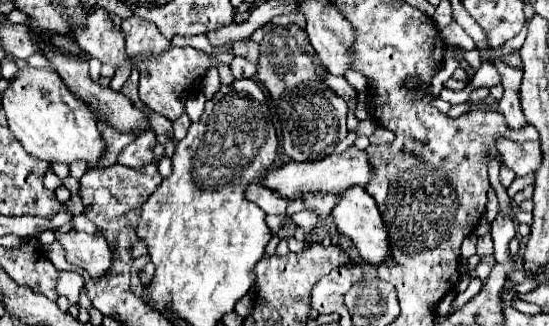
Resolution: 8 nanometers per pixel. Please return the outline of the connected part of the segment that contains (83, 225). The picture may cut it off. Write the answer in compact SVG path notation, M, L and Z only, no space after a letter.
M83 214L81 216L77 216L77 218L73 218L71 220L71 224L73 224L73 228L71 230L77 230L77 232L87 232L87 234L97 234L97 226L93 226Z

